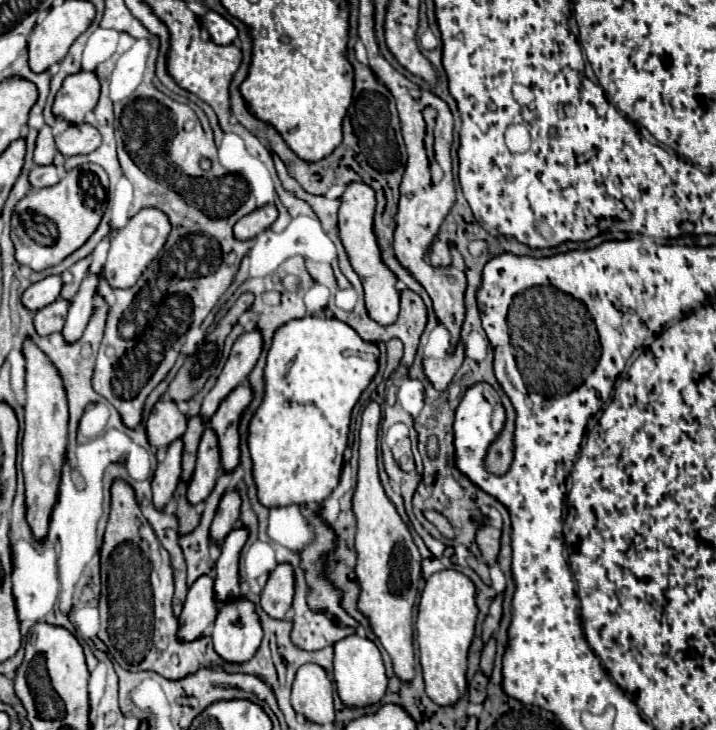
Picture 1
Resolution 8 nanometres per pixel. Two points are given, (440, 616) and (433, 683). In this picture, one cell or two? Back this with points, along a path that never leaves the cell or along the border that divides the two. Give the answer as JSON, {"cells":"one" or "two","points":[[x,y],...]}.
{"cells":"one","points":[[434,652]]}

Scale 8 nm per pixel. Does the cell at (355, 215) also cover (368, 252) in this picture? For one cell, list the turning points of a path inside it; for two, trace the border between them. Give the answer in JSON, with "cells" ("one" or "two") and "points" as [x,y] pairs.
{"cells":"one","points":[[354,236]]}

